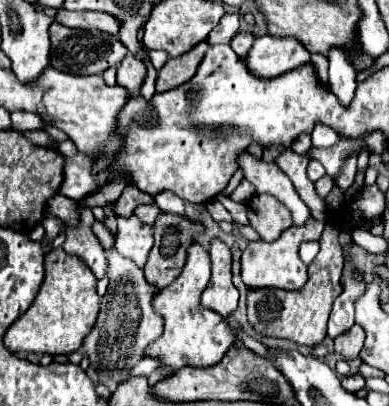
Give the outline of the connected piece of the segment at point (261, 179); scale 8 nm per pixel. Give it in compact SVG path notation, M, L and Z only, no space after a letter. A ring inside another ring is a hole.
M243 152L239 156L239 168L243 170L245 178L255 186L259 194L271 194L281 204L285 204L285 208L291 212L295 226L307 224L307 220L311 218L311 212L295 192L291 180L283 170L279 170L275 164L253 158L249 152Z

